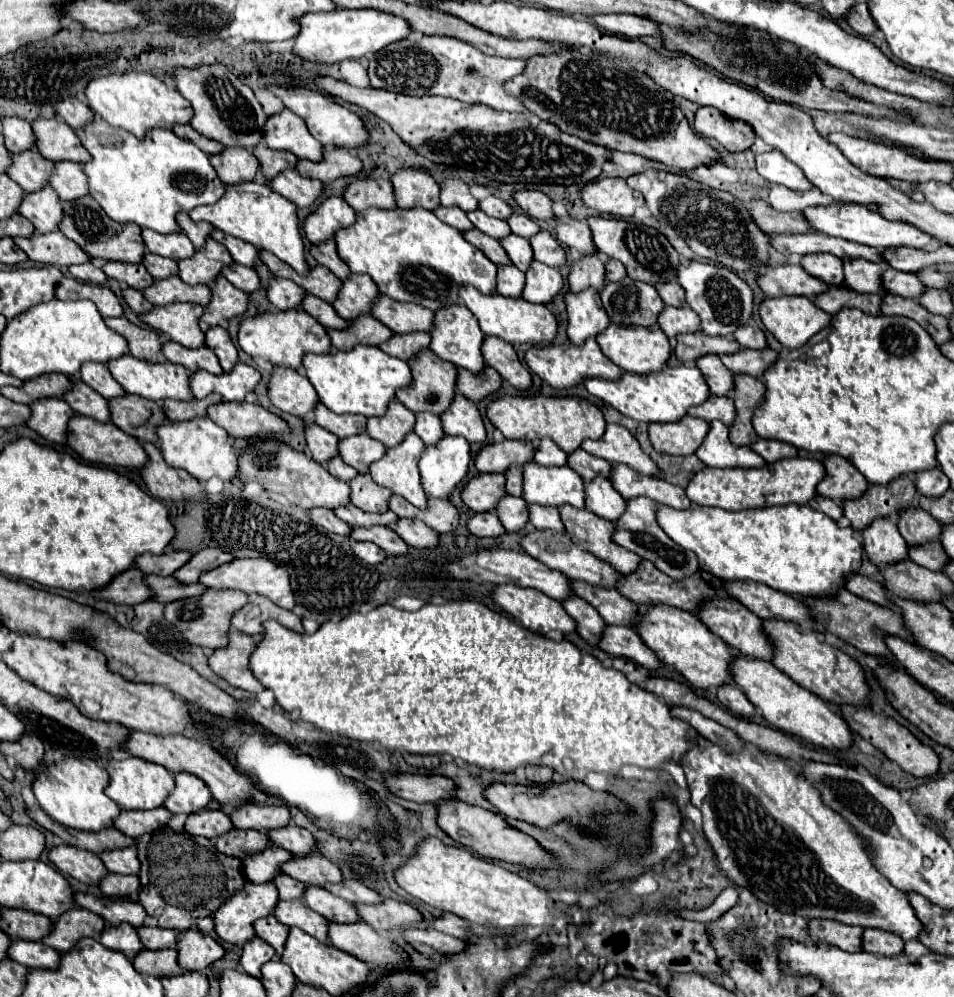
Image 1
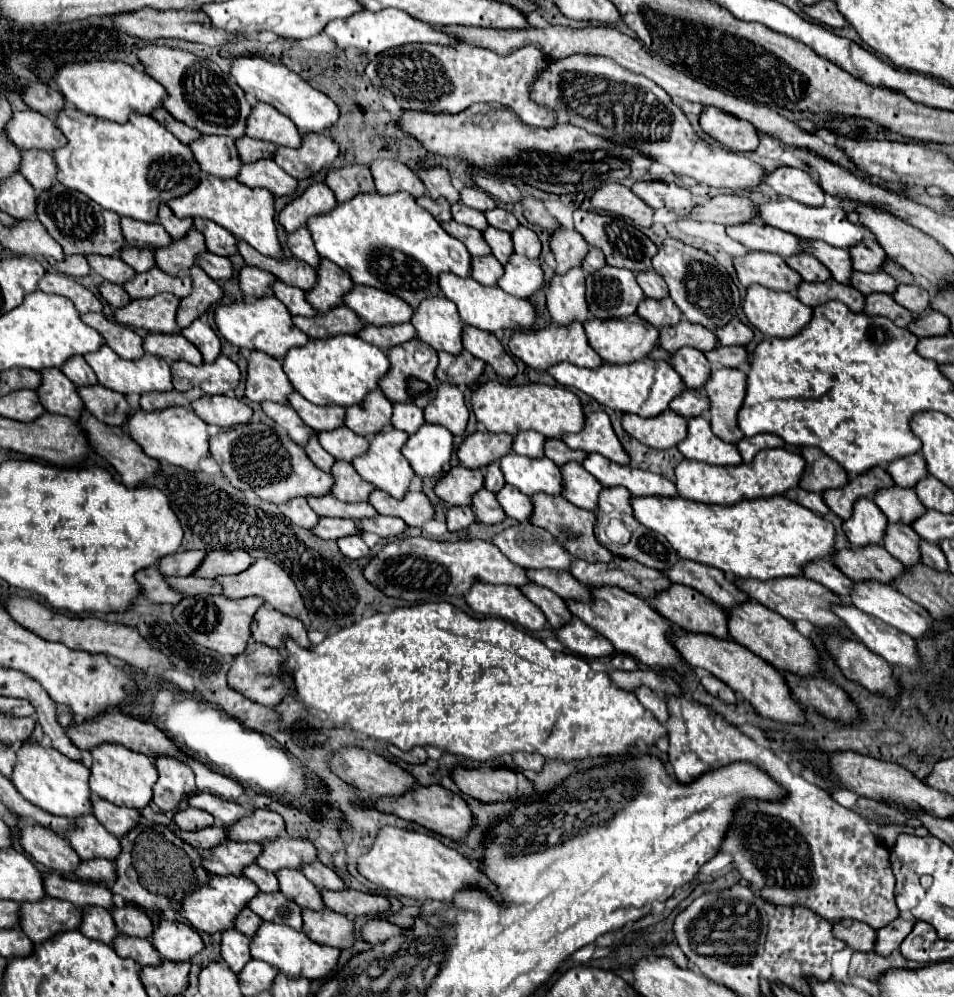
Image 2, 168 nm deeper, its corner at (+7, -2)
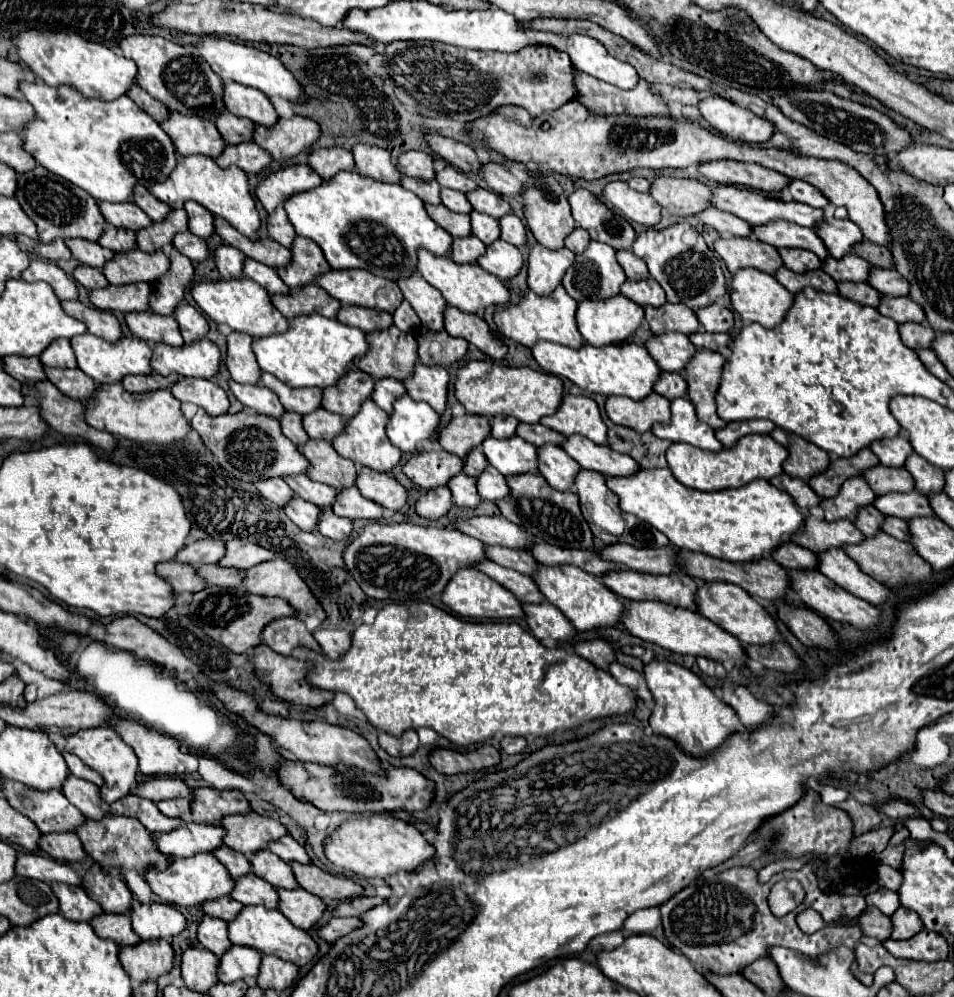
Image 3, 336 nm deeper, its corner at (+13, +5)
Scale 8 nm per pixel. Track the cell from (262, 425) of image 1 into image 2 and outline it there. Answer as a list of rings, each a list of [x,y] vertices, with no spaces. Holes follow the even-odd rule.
[[[205,395],[193,403],[193,411],[209,425],[217,425],[223,429],[231,429],[235,425],[249,423],[253,417],[253,409],[241,403],[235,397],[227,395]]]

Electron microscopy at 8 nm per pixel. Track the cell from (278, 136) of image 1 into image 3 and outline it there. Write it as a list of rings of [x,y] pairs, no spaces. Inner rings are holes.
[[[225,82],[223,84],[223,102],[231,114],[249,118],[253,124],[269,126],[269,124],[275,124],[275,120],[277,120],[277,112],[273,108],[273,104],[269,102],[269,98],[263,96],[263,92],[259,92],[255,88],[247,88],[247,86],[235,84],[235,82]]]

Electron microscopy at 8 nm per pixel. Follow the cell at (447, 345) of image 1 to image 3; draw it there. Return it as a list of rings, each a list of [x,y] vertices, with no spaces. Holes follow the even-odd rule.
[[[419,274],[397,280],[397,286],[401,288],[403,298],[413,306],[413,310],[421,318],[423,326],[427,326],[429,330],[443,328],[443,310],[447,302],[437,288],[425,282]]]

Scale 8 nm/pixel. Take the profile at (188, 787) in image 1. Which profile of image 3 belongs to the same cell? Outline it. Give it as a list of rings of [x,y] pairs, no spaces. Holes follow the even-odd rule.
[[[113,718],[111,728],[123,738],[125,744],[129,744],[139,760],[139,770],[143,774],[169,774],[169,776],[183,776],[185,772],[195,772],[195,756],[189,752],[181,752],[179,742],[171,736],[163,736],[161,732],[155,732],[151,728],[145,728],[143,724],[135,720],[125,718]]]

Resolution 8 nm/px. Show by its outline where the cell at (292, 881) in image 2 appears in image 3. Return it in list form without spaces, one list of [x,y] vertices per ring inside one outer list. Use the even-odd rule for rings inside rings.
[[[265,850],[265,852],[255,852],[251,854],[251,868],[253,874],[263,878],[265,882],[273,884],[275,888],[297,888],[297,880],[291,872],[291,866],[283,860],[279,860],[279,856],[275,856],[273,852]]]

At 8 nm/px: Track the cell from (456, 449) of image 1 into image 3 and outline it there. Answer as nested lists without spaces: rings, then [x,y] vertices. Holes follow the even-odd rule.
[[[407,394],[395,400],[387,422],[387,438],[401,452],[415,454],[417,444],[431,438],[437,430],[439,414],[427,402],[415,402]]]

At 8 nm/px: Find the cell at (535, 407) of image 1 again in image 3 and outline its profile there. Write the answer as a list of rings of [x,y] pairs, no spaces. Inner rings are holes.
[[[471,360],[457,370],[455,398],[465,406],[469,414],[505,414],[515,416],[519,422],[537,424],[539,418],[549,416],[559,408],[563,398],[563,382],[553,374],[531,368],[511,368],[491,360]]]

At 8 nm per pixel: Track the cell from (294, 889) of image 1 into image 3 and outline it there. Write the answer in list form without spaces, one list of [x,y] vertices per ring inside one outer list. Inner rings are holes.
[[[221,844],[219,848],[215,848],[213,856],[227,868],[227,872],[233,876],[233,878],[239,878],[243,874],[249,874],[251,872],[251,864],[247,860],[247,856],[227,848],[225,844]]]

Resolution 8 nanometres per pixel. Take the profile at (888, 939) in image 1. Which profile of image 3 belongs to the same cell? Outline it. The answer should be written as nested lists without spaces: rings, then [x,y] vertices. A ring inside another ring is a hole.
[[[899,908],[893,916],[893,934],[891,938],[895,940],[907,940],[913,938],[915,934],[919,934],[923,930],[923,922],[919,920],[917,912],[909,912],[907,908]]]

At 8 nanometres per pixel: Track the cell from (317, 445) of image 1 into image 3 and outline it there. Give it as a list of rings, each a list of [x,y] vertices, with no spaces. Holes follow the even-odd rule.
[[[229,380],[229,390],[241,404],[245,404],[247,408],[259,414],[279,418],[285,412],[285,408],[279,404],[279,398],[269,388],[253,386],[253,384],[237,384],[235,380]]]

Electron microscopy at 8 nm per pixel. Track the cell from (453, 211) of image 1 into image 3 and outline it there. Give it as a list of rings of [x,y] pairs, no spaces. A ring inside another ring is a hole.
[[[401,176],[401,182],[399,182],[403,188],[415,192],[423,202],[427,204],[441,204],[439,200],[439,190],[441,186],[435,182],[435,180],[415,180],[415,178],[407,178],[407,176]]]

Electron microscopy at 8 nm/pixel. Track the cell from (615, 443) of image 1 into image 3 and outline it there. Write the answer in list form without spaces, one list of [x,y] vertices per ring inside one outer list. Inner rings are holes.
[[[565,394],[561,408],[551,416],[543,416],[543,420],[539,422],[561,432],[563,436],[581,434],[589,440],[595,440],[597,444],[607,442],[607,426],[601,420],[601,412],[595,400],[589,396]]]

